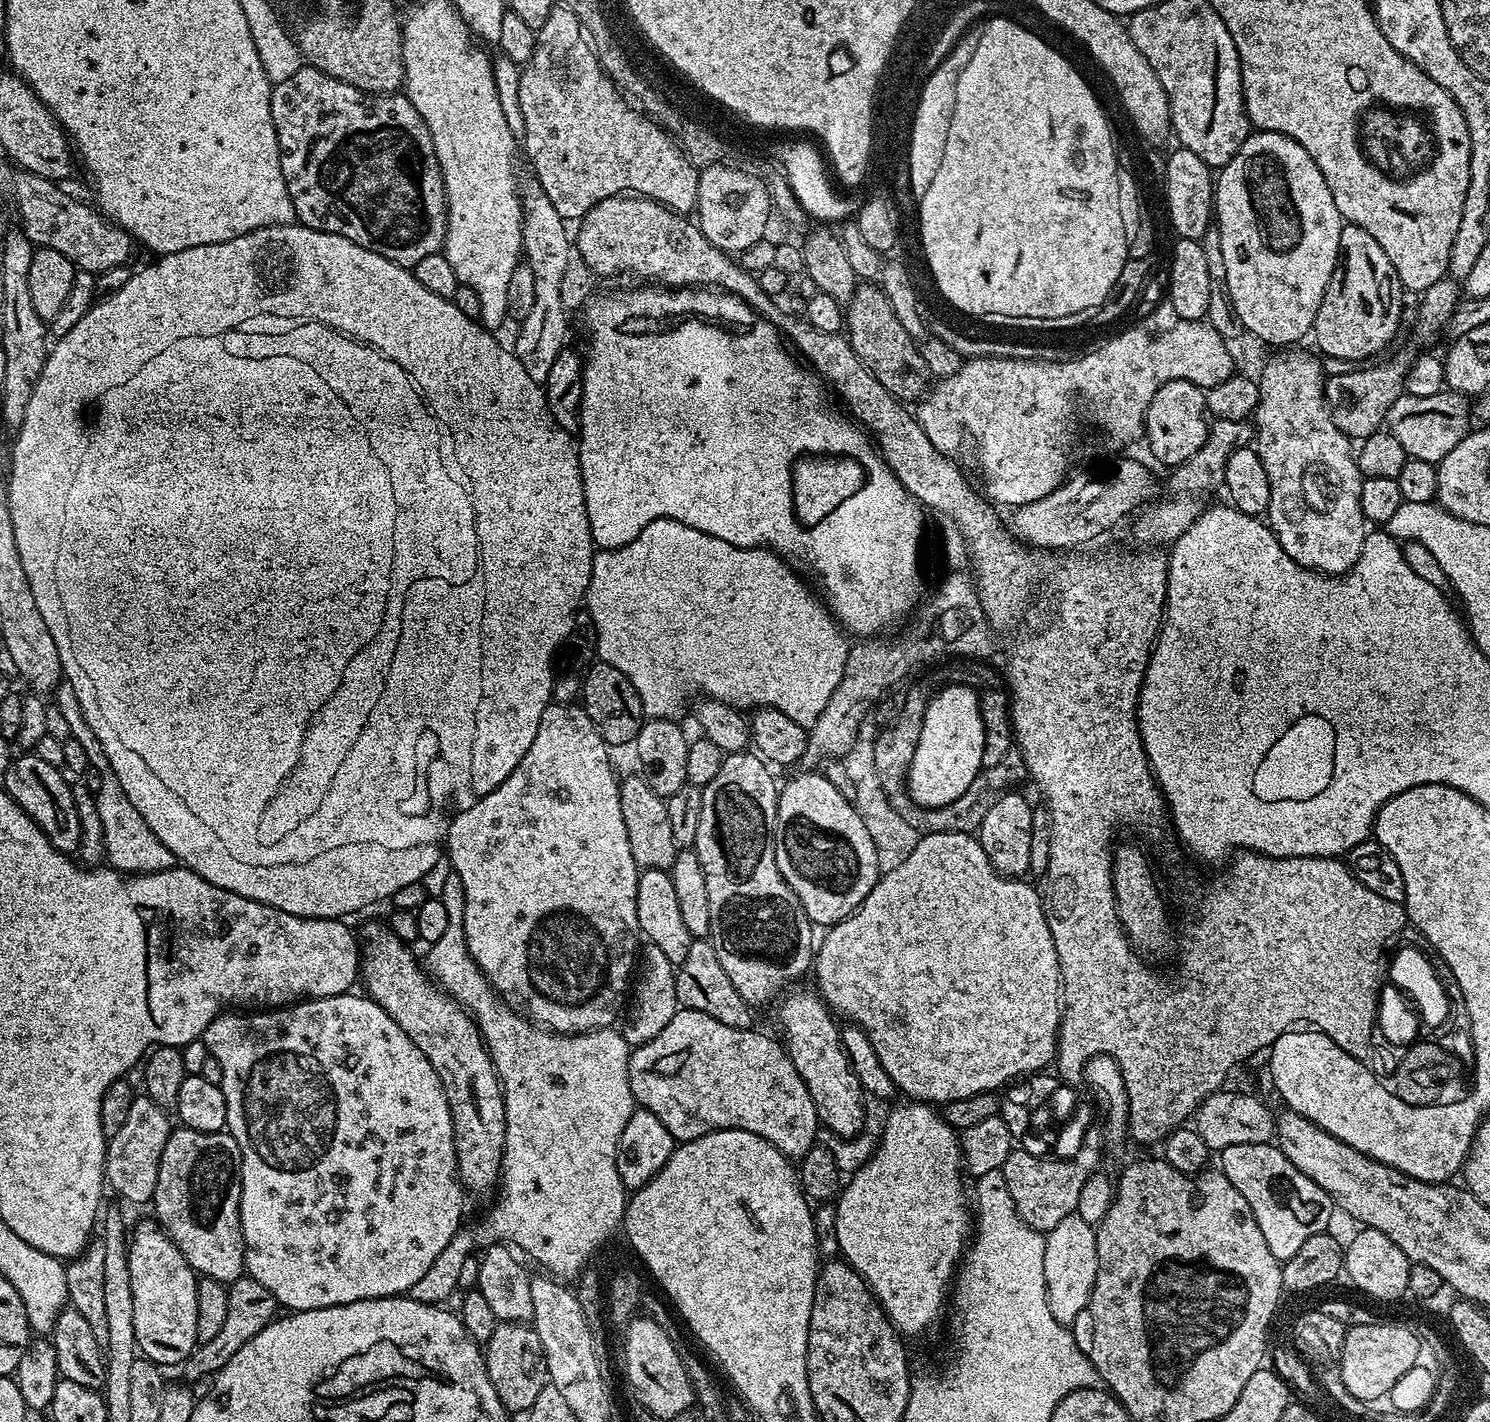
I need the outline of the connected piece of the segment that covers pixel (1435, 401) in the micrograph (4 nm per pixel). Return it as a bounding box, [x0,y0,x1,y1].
[1386,390,1472,465]

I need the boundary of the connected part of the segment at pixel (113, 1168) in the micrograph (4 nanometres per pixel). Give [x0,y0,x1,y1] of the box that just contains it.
[104,1094,173,1205]

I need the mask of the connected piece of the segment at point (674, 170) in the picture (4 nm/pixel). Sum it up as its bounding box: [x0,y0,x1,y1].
[518,6,699,222]

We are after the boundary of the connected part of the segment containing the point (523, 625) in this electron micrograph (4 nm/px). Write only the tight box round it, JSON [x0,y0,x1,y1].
[6,222,594,920]

